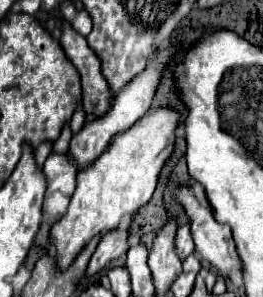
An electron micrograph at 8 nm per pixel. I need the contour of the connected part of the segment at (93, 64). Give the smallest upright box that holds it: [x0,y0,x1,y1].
[61,23,113,119]

